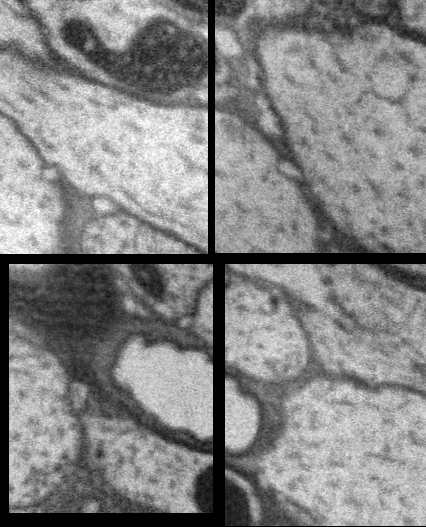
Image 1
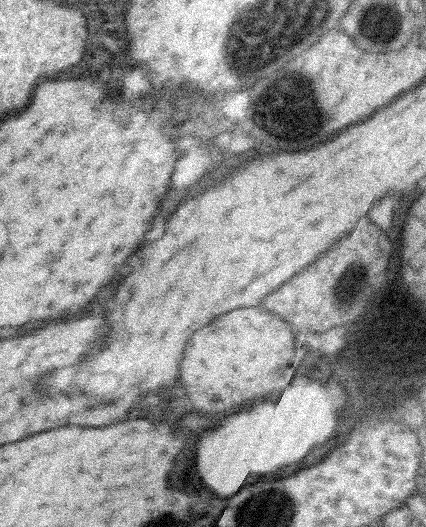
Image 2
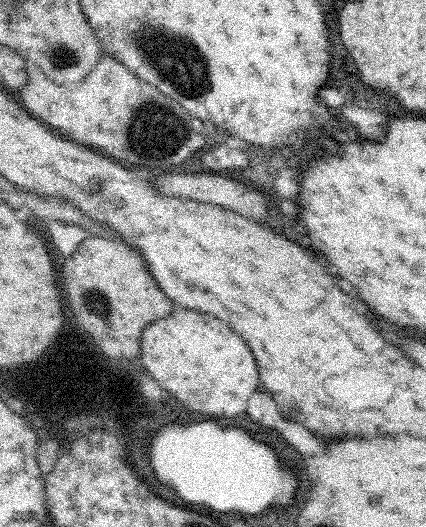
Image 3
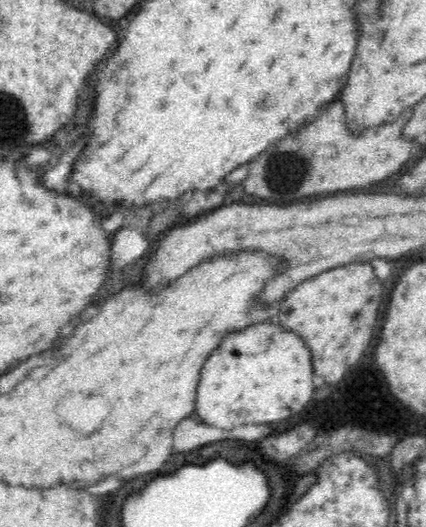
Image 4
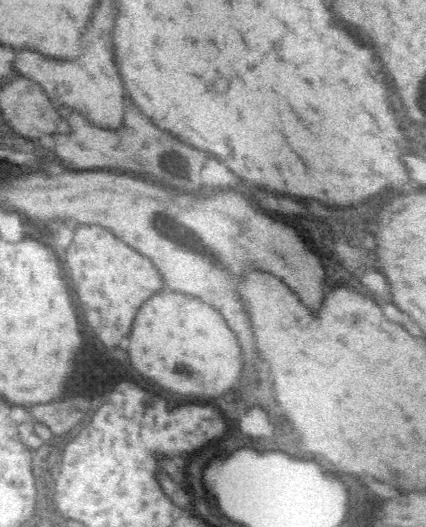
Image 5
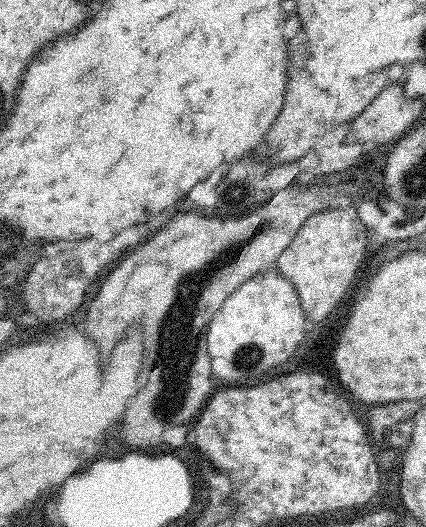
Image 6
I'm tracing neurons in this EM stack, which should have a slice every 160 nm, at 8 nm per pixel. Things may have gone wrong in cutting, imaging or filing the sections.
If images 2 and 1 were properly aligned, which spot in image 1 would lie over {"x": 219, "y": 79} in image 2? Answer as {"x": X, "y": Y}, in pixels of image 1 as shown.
{"x": 255, "y": 44}

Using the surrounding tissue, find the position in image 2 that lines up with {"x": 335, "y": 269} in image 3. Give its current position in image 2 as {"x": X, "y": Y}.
{"x": 107, "y": 270}

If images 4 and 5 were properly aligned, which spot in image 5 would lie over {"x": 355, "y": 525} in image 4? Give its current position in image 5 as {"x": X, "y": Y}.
{"x": 89, "y": 497}

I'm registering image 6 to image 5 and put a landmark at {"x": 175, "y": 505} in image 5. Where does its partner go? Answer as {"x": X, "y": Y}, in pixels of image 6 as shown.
{"x": 256, "y": 496}

